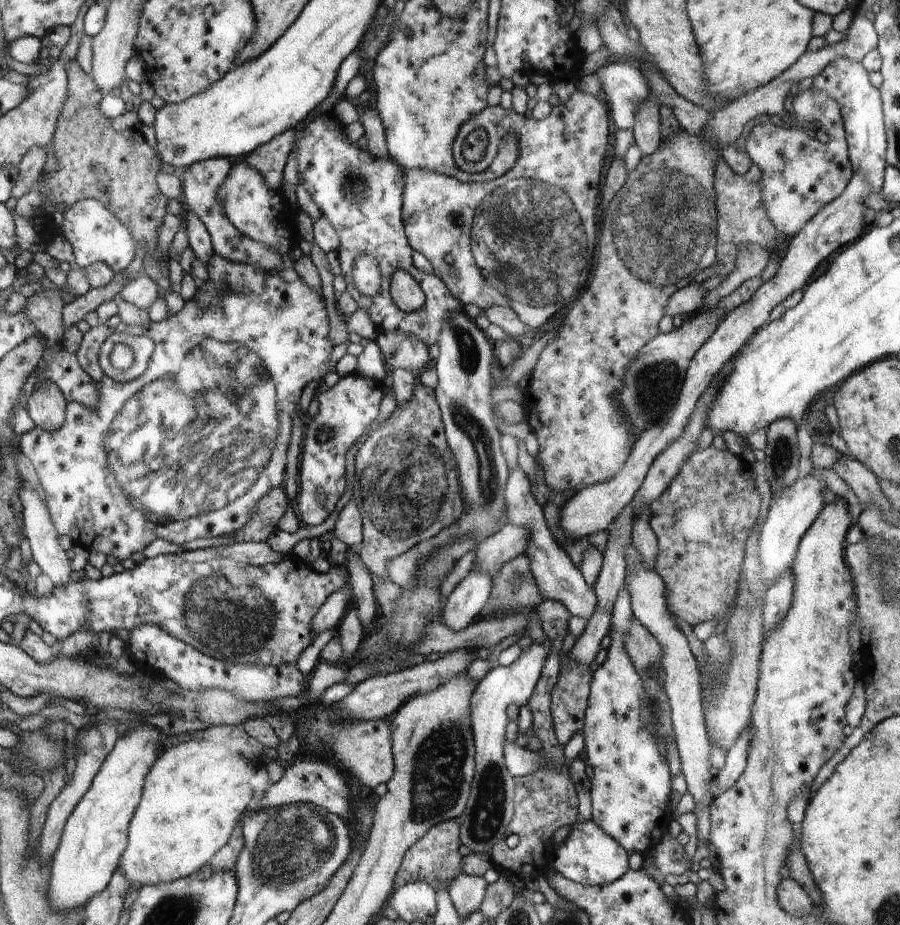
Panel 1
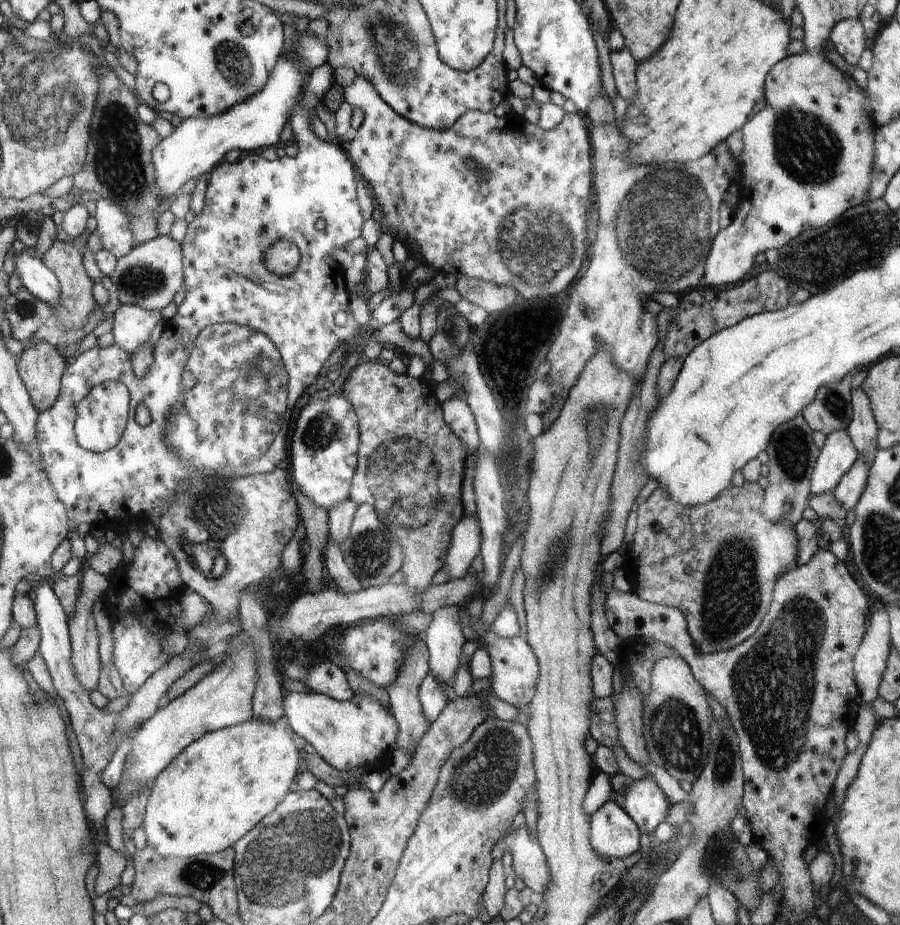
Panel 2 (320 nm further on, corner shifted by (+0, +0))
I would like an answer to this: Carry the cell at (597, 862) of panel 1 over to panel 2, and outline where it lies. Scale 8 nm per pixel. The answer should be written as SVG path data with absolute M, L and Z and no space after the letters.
M606 801L591 814L592 846L603 856L610 858L628 858L640 849L640 835L638 826L633 818L622 808L619 802Z

